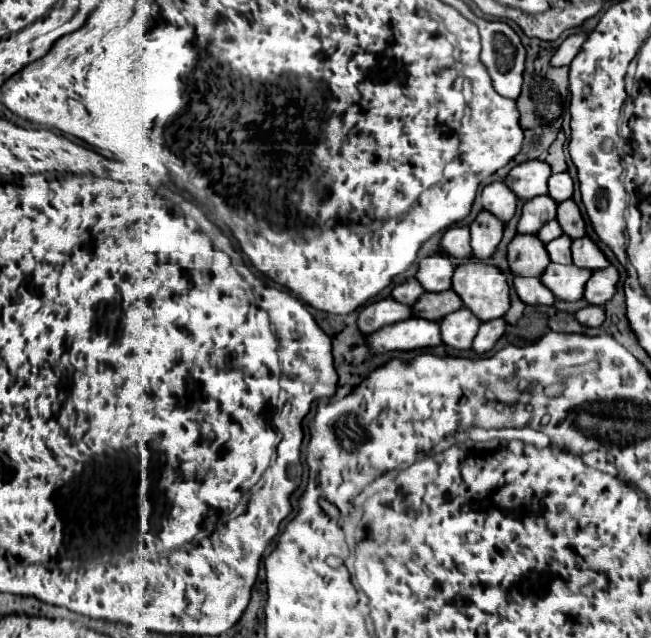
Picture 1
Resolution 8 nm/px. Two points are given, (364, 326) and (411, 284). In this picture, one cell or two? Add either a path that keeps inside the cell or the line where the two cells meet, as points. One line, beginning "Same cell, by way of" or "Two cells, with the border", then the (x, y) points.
Two cells, with the border (390, 297), (393, 298), (393, 300), (396, 300), (397, 302), (400, 302), (401, 304), (405, 304), (405, 306), (410, 307)

